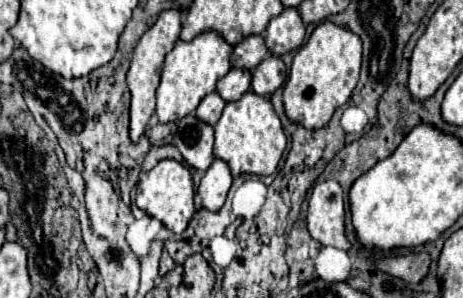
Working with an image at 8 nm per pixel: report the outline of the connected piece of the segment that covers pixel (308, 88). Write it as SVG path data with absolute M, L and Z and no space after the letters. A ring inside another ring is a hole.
M330 21L320 23L312 31L308 43L304 43L294 55L290 75L284 87L286 115L294 123L306 129L324 127L330 121L332 113L350 99L352 89L358 83L360 63L362 63L360 37L356 37L356 33L342 29Z

